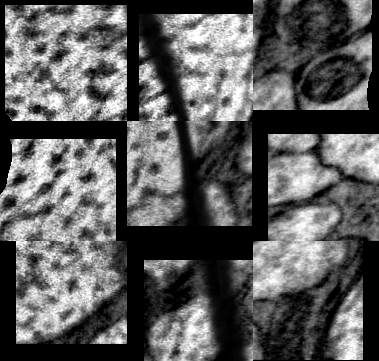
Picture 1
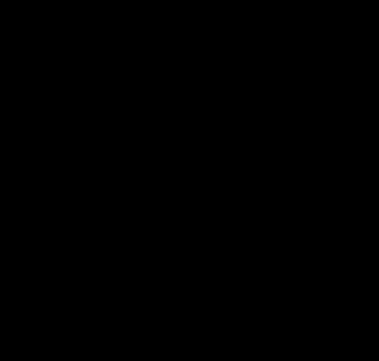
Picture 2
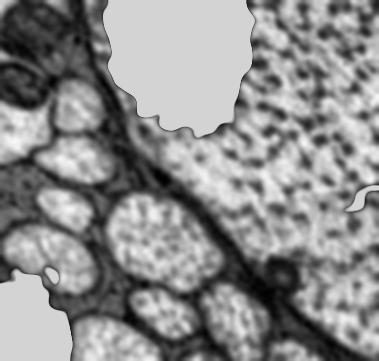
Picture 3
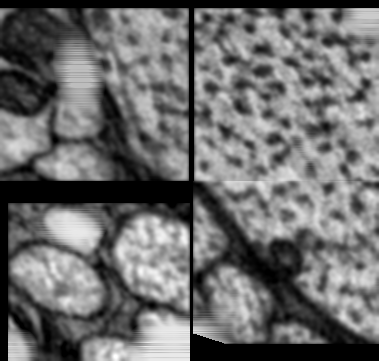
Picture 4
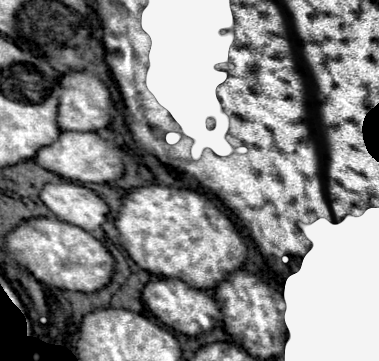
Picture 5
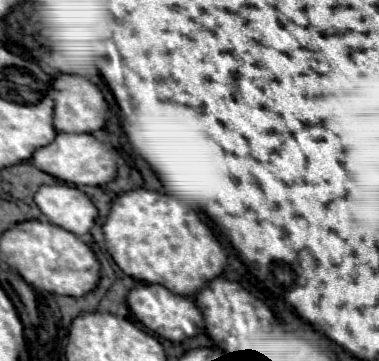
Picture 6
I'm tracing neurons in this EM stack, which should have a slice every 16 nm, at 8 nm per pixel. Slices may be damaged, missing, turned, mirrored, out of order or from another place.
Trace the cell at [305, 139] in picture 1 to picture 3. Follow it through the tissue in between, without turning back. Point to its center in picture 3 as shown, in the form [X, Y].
[79, 109]

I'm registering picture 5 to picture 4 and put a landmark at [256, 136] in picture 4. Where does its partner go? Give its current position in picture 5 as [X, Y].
[277, 120]

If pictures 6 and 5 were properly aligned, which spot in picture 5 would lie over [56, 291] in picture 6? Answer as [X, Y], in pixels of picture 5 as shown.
[67, 287]

